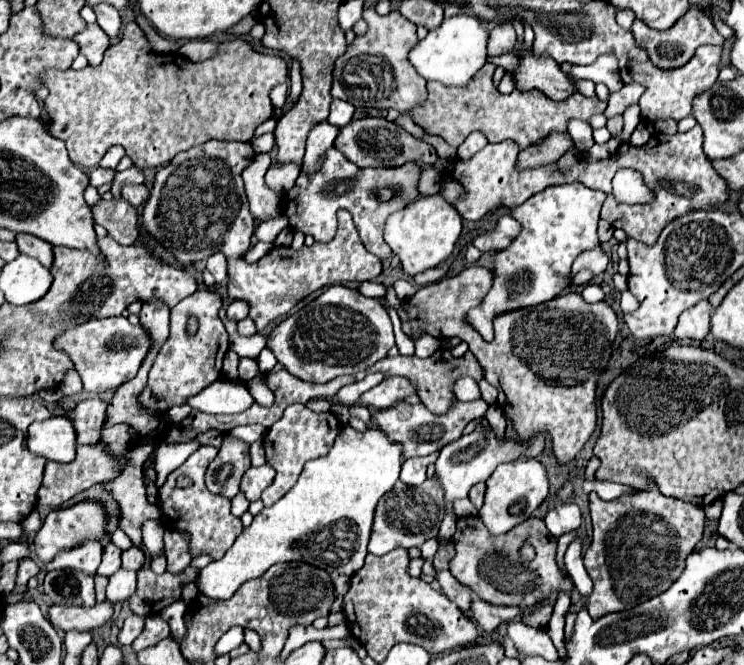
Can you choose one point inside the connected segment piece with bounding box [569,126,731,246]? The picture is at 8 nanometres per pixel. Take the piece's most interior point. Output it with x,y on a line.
675,166

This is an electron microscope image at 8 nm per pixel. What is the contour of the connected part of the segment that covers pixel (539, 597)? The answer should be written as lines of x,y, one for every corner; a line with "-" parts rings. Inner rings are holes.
471,516
465,520
459,518
453,544
457,554
449,564
451,574
489,604
535,608
537,604
551,598
553,594
559,594
559,592
571,594
575,588
573,580
559,570
557,538
549,534
541,518
533,516
521,526
515,526
509,534
501,534
501,536
489,534
477,516
-
525,540
529,540
537,550
537,556
533,562
523,562
519,558
519,548

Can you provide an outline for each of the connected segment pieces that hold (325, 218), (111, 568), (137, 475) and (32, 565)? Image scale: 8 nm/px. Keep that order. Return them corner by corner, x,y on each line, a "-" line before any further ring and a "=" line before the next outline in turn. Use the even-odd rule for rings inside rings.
337,148
327,150
323,168
311,176
301,174
295,184
299,212
291,218
291,226
295,230
303,230
311,234
315,242
329,242
337,232
337,210
345,208
351,212
355,228
359,232
361,242
369,252
377,258
387,258
391,254
389,244
383,240
383,228
389,214
403,210
411,202
419,198
417,194
417,178
421,174
421,166
417,162
407,162
399,168
359,168
353,166
-
379,190
391,190
391,200
381,200
=
107,544
107,546
103,548
103,562
101,562
97,574
109,578
109,576
115,574
119,568
121,568
121,550
119,550
115,544
=
141,440
137,450
131,454
131,462
127,462
123,474
111,480
107,486
107,490
115,494
115,500
121,506
119,526
133,540
135,546
143,544
143,536
141,536
143,522
161,516
161,510
147,502
147,490
143,484
143,462
151,452
153,452
151,440
=
21,558
19,560
19,568
17,568
15,586
17,588
25,588
31,576
35,576
37,572
39,572
39,566
31,558

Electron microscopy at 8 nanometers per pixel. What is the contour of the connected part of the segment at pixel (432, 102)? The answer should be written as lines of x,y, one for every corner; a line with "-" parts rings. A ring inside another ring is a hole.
487,64
481,68
477,78
473,78
463,88
447,88
439,82
429,82
429,98
423,106
411,110
413,120
425,128
429,134
441,136
449,146
459,148
465,138
479,130
487,136
489,142
501,142
501,140
515,140
519,148
529,148
533,144
543,142
549,134
561,132
567,134
567,124
571,118
579,118
583,122
589,122
591,116
603,114
605,102
599,98
585,98
583,94
573,94
567,100
551,100
541,90
513,90
511,94
501,94
493,84
493,72
495,64

